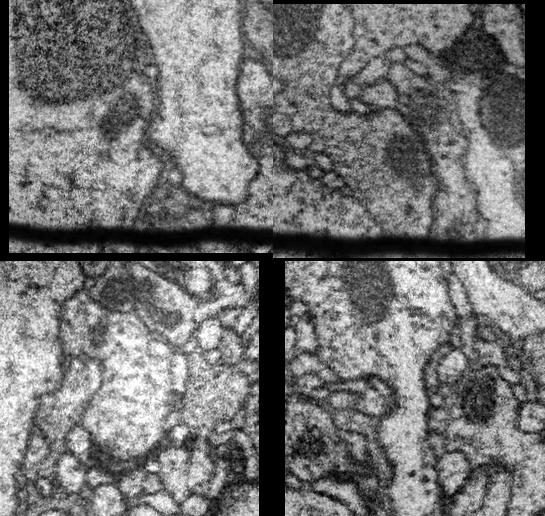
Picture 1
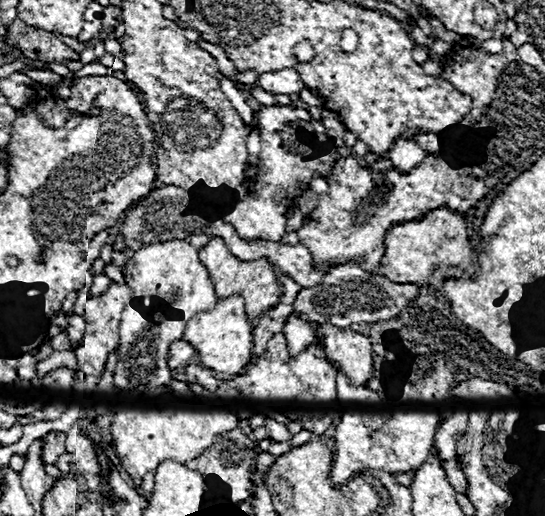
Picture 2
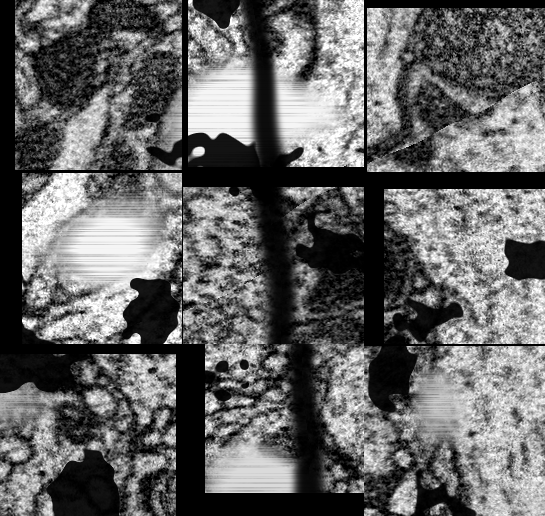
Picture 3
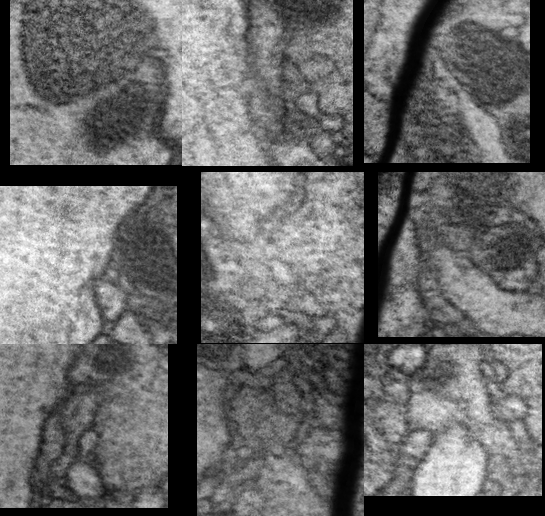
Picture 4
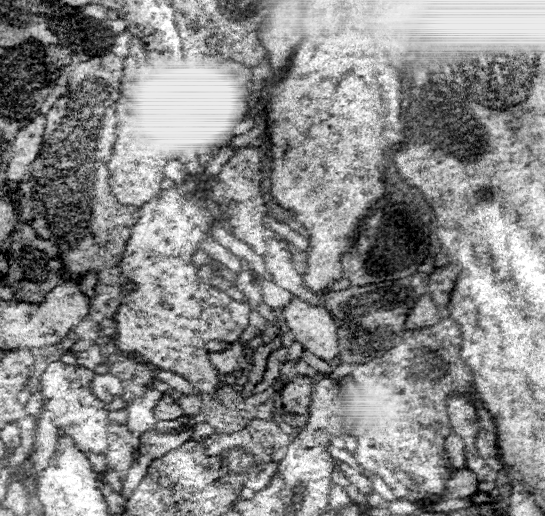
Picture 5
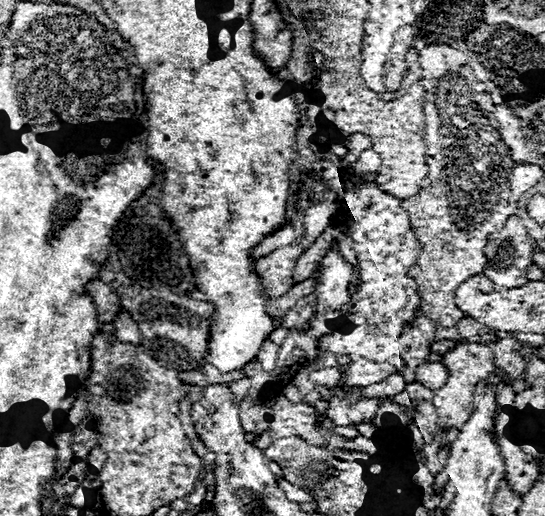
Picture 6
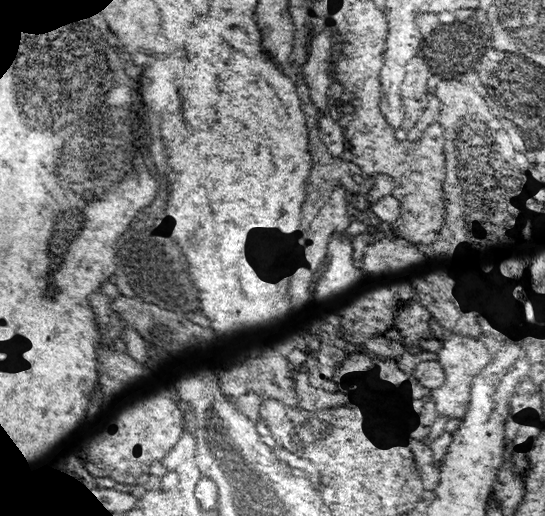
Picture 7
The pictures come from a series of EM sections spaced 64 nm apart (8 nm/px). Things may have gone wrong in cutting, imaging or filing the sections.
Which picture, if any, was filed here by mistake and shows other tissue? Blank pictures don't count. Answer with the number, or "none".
2

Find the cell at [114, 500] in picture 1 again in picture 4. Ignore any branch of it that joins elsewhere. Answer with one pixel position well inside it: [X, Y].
[116, 502]

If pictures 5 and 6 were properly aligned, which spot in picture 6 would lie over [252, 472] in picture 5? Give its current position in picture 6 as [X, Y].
[297, 486]

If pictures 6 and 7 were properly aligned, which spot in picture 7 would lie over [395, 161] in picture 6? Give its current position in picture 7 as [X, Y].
[413, 204]

